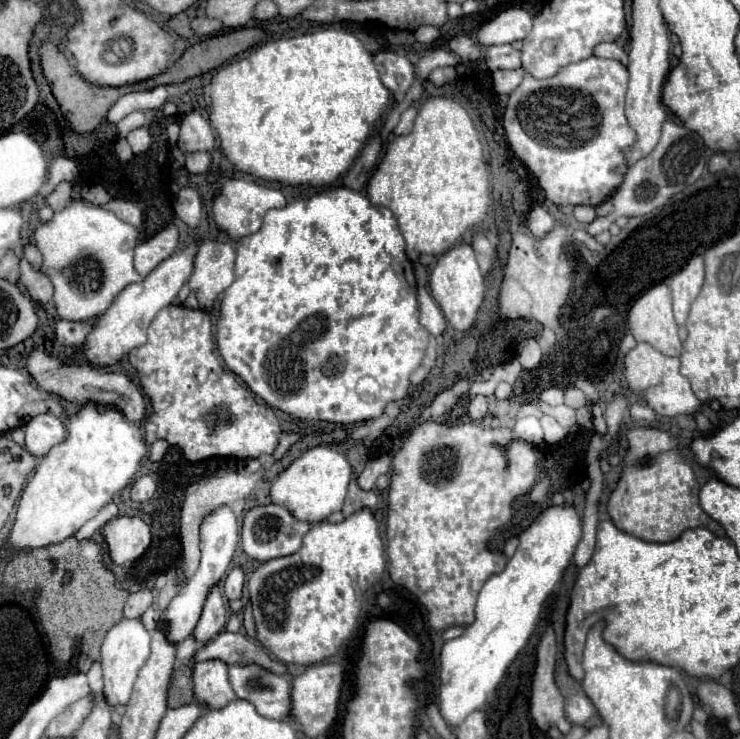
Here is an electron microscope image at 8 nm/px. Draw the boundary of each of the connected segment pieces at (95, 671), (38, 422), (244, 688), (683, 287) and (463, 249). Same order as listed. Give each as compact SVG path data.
M93 663L93 665L91 665L87 677L89 677L91 693L99 693L99 691L103 689L103 675L101 675L101 667L99 667L99 663Z
M35 415L25 425L25 449L35 457L47 455L47 451L65 439L65 427L55 415Z
M231 665L229 681L237 697L257 705L257 711L273 719L291 721L291 681L269 673L259 665Z
M699 255L691 257L679 273L667 279L673 291L673 311L675 311L677 325L685 325L689 307L703 287L703 279L705 279L705 263L703 263L703 257Z
M459 243L439 257L429 277L429 287L431 287L431 295L443 309L449 325L457 331L467 331L473 325L477 311L483 303L483 295L485 295L485 281L469 243Z

